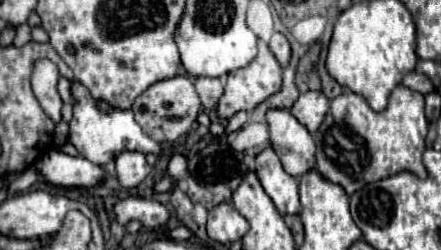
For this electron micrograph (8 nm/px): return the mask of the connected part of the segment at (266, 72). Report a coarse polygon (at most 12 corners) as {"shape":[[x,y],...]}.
{"shape":[[266,41],[228,73],[218,117],[252,111],[280,91],[282,67]]}

